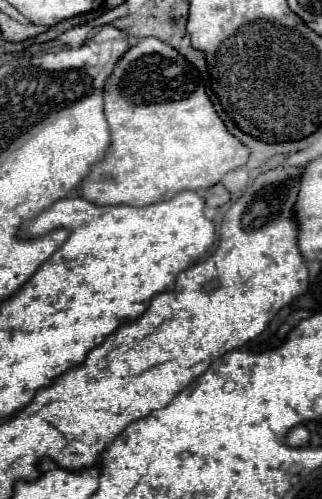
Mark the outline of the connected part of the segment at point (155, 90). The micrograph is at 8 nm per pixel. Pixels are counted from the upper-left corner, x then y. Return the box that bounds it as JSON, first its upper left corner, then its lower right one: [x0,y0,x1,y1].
[79,37,251,205]

